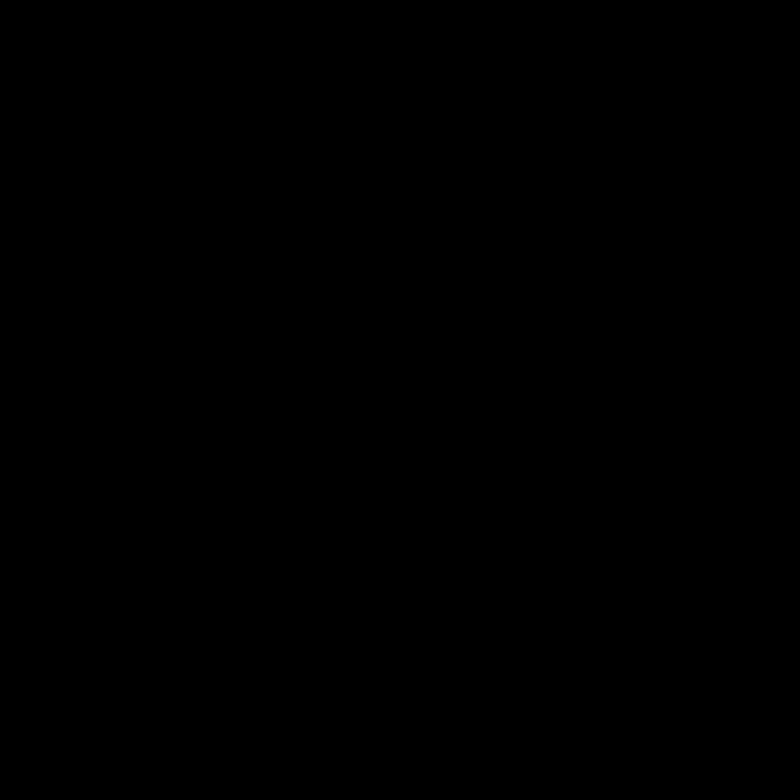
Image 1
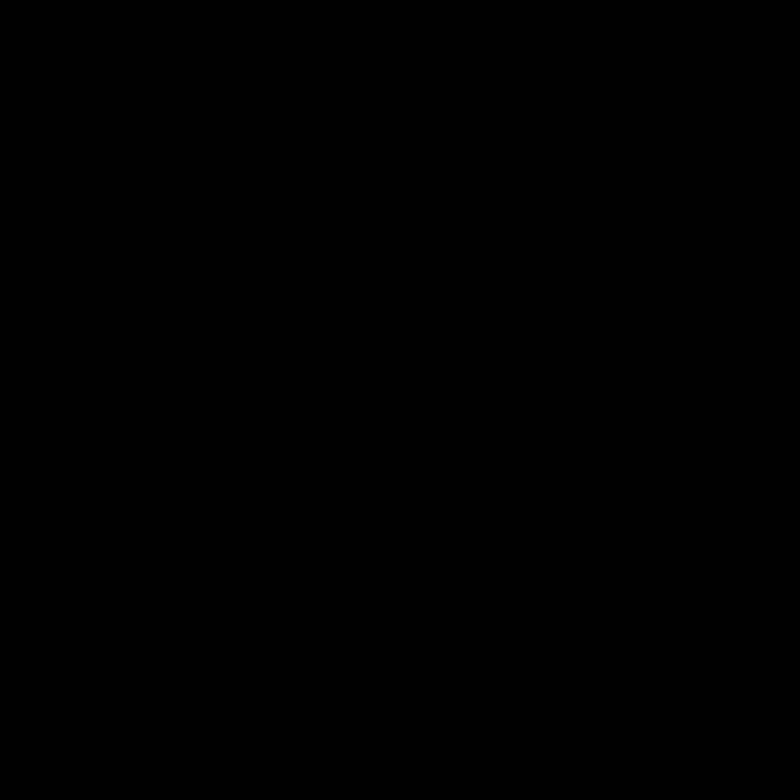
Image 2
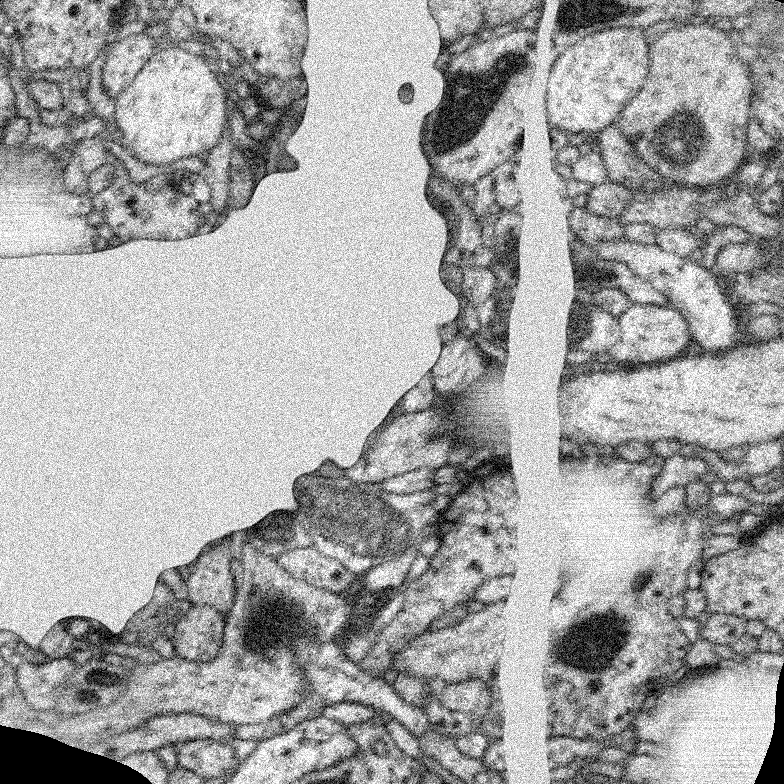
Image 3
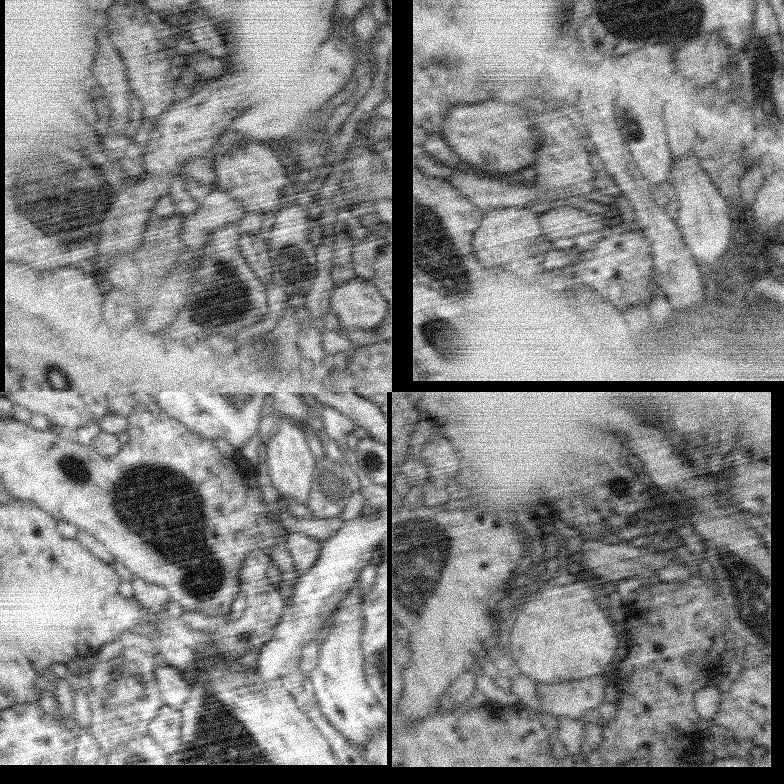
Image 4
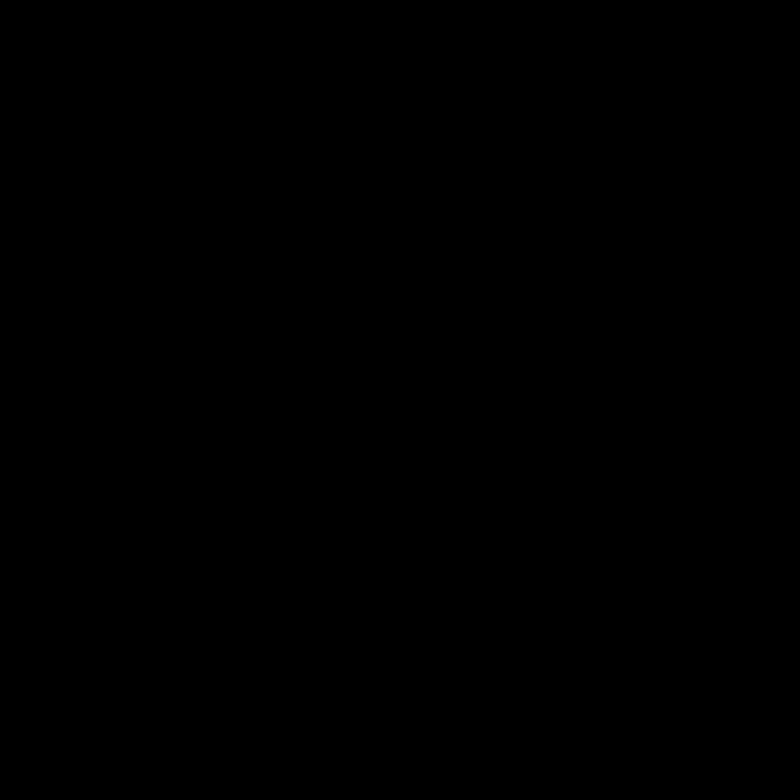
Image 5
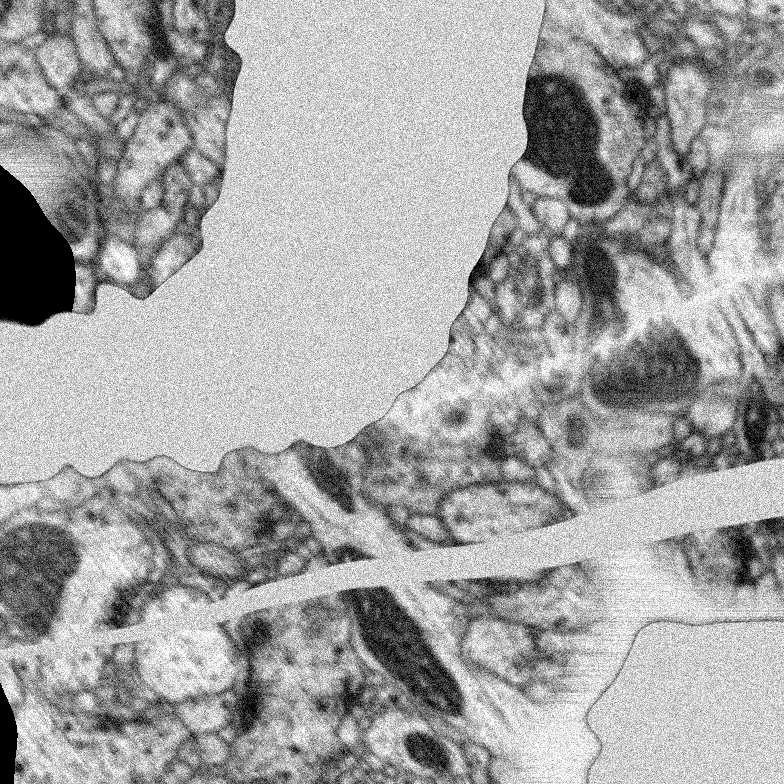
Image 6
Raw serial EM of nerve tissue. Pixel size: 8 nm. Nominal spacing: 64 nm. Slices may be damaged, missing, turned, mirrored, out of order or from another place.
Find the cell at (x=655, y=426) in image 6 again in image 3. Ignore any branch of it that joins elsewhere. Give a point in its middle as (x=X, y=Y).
(x=212, y=584)

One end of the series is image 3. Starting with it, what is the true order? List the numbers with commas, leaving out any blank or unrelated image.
3, 4, 6

